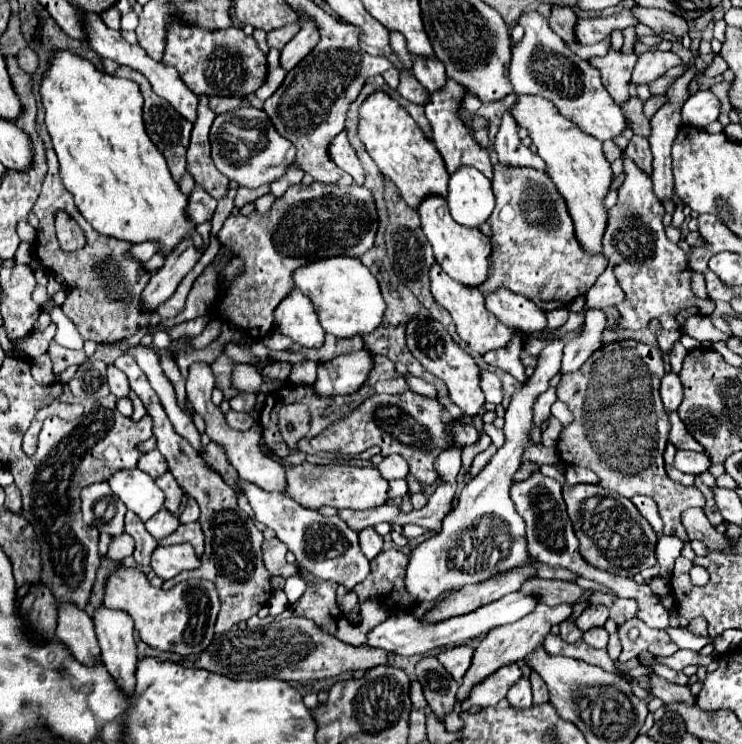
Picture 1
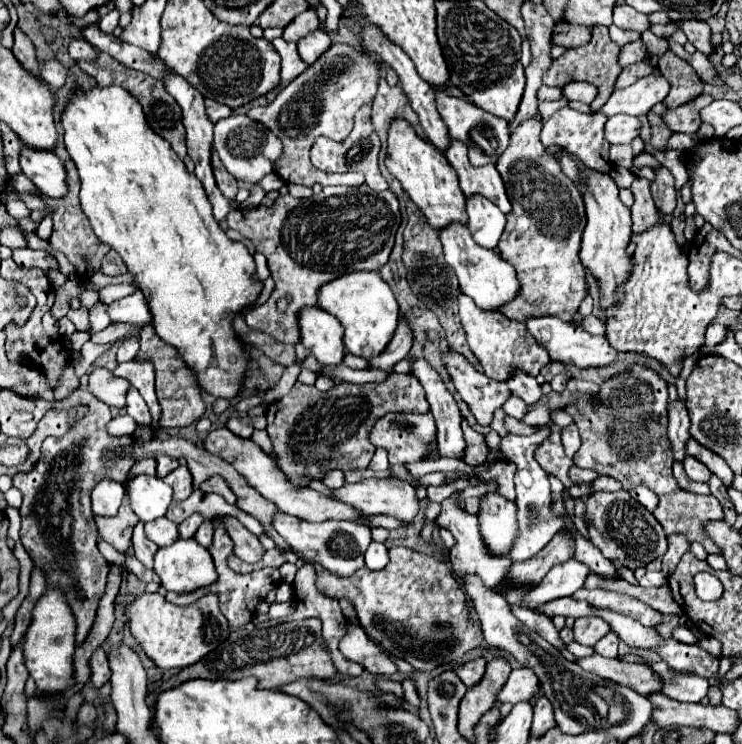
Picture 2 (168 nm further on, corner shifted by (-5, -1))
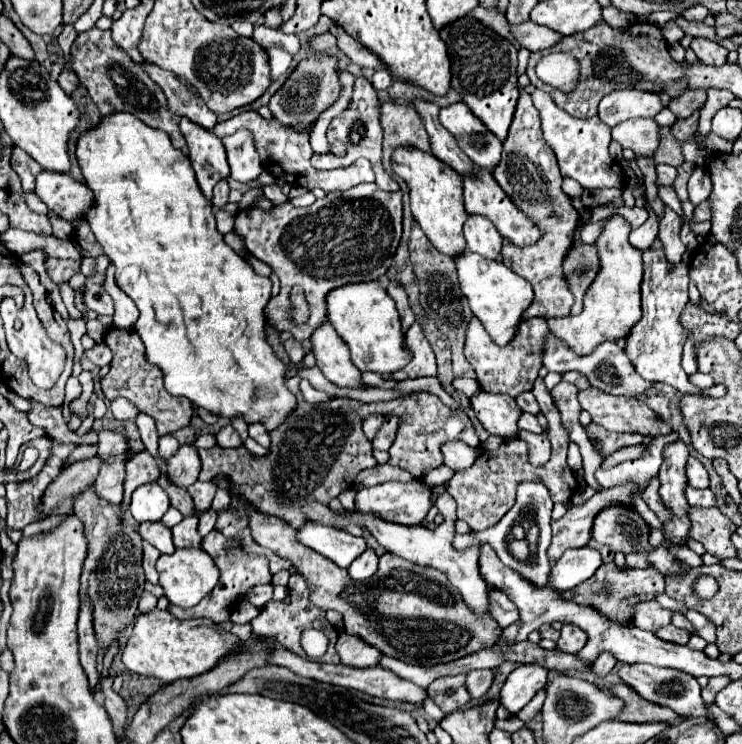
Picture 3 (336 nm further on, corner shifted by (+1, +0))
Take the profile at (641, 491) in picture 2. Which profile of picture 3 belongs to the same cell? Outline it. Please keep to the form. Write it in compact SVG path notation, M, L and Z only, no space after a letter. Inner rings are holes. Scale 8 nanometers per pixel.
M671 432L666 436L661 436L661 438L652 439L647 444L647 450L643 452L641 458L617 464L609 470L599 468L595 472L597 484L601 488L613 488L613 486L623 484L627 480L637 480L637 484L641 484L641 486L647 484L647 480L659 472L659 466L663 462L663 448L678 438L679 435L676 432Z

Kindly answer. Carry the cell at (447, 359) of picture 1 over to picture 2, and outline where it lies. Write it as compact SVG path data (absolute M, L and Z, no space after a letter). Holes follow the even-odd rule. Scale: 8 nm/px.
M451 347L447 351L441 351L441 361L445 363L445 369L457 387L457 393L469 405L477 423L489 425L493 411L499 409L503 401L507 401L507 385L477 371L461 353L453 351Z

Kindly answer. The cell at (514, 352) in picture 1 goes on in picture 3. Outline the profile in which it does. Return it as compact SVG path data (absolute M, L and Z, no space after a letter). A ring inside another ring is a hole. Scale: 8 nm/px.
M525 392L525 394L517 396L517 404L519 404L519 408L521 408L523 412L529 412L529 414L533 414L533 416L539 414L539 404L537 404L537 400L535 400L535 396L533 396L531 392Z

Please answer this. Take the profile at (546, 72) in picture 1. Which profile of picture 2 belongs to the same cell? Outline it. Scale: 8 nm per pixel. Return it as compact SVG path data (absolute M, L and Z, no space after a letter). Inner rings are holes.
M613 115L605 123L605 139L609 143L629 145L639 135L639 121L631 115Z

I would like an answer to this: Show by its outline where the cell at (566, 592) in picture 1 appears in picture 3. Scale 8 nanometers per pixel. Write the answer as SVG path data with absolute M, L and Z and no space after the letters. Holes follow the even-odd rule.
M641 602L635 606L635 624L637 628L643 628L647 632L657 632L663 626L671 624L671 610L665 610L659 606L659 602Z

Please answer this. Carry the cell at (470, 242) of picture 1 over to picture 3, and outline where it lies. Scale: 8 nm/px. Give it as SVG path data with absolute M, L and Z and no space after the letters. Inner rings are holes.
M465 250L465 254L461 254L461 256L457 256L455 264L457 264L457 272L459 272L461 290L467 296L473 314L481 320L481 324L485 326L485 330L489 332L489 336L493 338L495 344L507 346L519 330L523 312L533 302L531 284L525 278L517 276L513 270L509 270L503 262L483 260L481 256L477 256L469 250Z

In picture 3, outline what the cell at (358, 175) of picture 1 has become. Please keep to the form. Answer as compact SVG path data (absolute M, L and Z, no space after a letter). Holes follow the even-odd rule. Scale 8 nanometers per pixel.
M359 76L353 84L353 96L351 96L351 102L349 106L337 114L331 124L329 124L329 144L333 144L333 140L345 140L347 144L347 154L343 158L337 158L333 156L331 152L329 154L313 154L311 158L311 164L313 168L319 168L319 170L335 170L335 168L347 168L351 166L357 159L366 158L371 162L373 170L375 170L375 176L377 176L377 186L381 190L399 190L399 184L383 170L383 164L381 164L381 158L383 158L383 128L381 128L381 110L379 110L379 96L375 92L375 88L371 86L369 80L365 80L363 76Z

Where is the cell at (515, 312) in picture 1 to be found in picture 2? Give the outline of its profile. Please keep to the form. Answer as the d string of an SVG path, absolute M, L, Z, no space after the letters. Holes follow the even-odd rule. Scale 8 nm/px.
M541 315L541 317L527 317L525 321L527 331L535 337L535 341L539 345L543 345L549 351L551 361L571 361L577 367L599 367L599 365L607 365L611 361L615 361L617 351L609 345L609 341L605 337L599 335L591 335L585 329L573 325L573 323L565 323L559 317L551 317L551 315Z

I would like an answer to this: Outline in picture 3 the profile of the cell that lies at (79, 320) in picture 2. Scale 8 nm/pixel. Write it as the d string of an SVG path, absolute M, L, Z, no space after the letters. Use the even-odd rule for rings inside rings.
M89 320L87 322L87 334L95 340L95 342L101 342L103 340L103 334L105 334L105 328L99 320Z

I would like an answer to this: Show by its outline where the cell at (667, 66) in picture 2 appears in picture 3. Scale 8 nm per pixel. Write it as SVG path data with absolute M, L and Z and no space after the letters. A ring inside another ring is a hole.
M697 90L697 92L687 92L685 96L679 96L679 100L671 100L669 110L677 116L677 118L689 118L695 110L701 110L703 104L707 100L707 94Z

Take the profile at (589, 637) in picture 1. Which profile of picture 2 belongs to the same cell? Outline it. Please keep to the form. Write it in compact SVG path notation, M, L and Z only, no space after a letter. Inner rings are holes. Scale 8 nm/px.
M607 633L603 639L597 641L595 651L603 657L617 657L617 645L619 645L619 637L615 637L615 633Z

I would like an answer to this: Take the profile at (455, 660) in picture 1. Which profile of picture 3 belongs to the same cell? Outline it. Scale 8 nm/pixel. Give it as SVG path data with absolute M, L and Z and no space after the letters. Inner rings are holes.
M473 670L467 674L467 688L471 698L483 698L493 684L493 670Z

